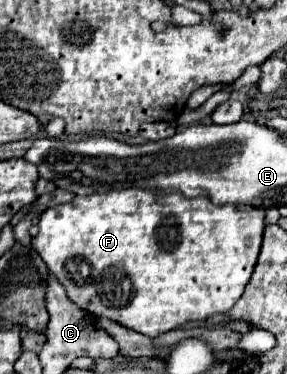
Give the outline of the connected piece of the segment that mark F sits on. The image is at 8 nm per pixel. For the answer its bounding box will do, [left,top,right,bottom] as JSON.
[32,189,264,337]

